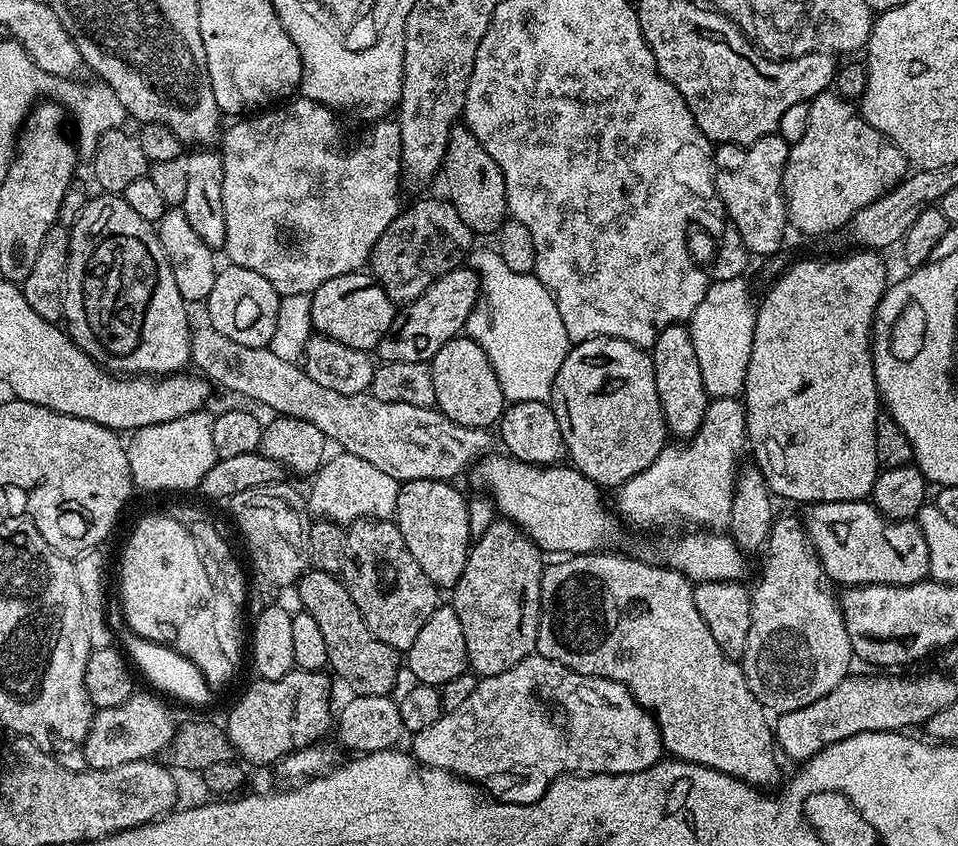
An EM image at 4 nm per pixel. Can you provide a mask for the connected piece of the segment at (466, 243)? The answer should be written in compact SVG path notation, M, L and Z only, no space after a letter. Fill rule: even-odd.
M447 199L420 200L409 212L408 209L401 211L396 221L384 231L382 238L374 242L367 267L393 304L403 306L414 302L414 298L438 282L438 278L461 267L473 251L472 240L474 233L470 226L458 218L458 210L454 210Z

